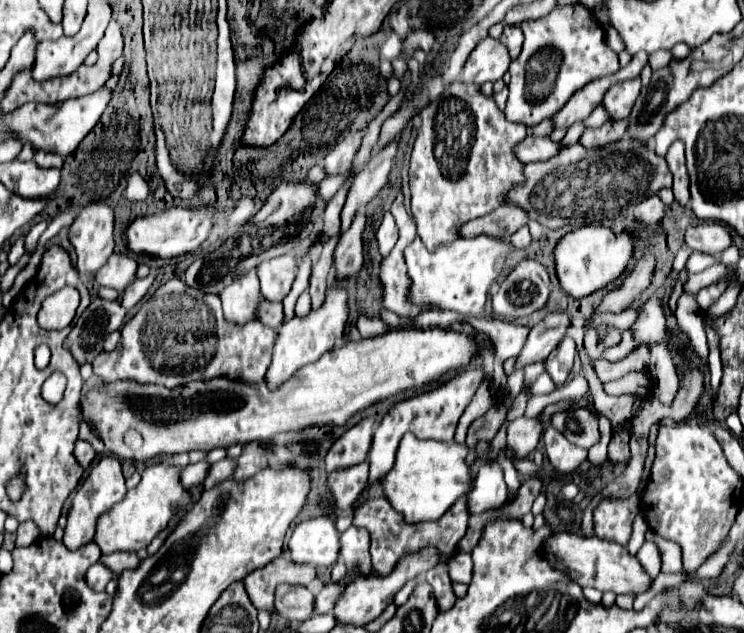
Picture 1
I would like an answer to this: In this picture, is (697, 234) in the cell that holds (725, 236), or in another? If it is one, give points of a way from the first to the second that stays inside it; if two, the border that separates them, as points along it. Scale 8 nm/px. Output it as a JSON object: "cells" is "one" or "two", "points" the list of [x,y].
{"cells":"one","points":[[711,231]]}

